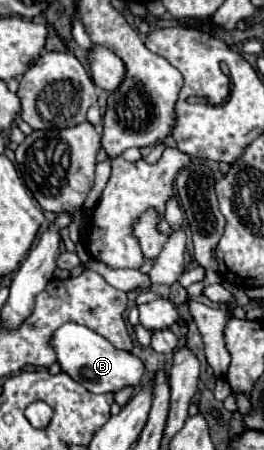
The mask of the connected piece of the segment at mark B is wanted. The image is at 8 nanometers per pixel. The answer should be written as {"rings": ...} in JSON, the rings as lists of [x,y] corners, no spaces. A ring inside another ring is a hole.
{"rings":[[[75,322],[63,324],[53,332],[49,344],[55,350],[61,372],[69,374],[75,382],[85,386],[89,392],[97,392],[97,394],[119,392],[125,386],[139,386],[141,382],[143,362],[125,350],[117,350],[113,344],[109,344],[109,340],[89,330],[87,326]]]}

